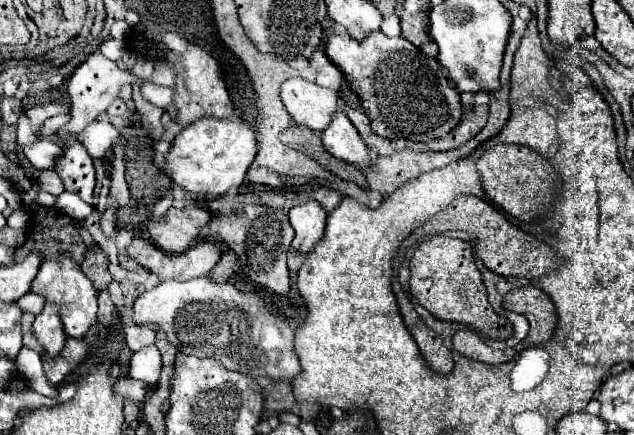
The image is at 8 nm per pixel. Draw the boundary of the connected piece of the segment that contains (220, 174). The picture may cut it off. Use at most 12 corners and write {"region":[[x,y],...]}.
{"region":[[203,117],[165,171],[193,195],[239,187],[257,155],[243,119]]}

